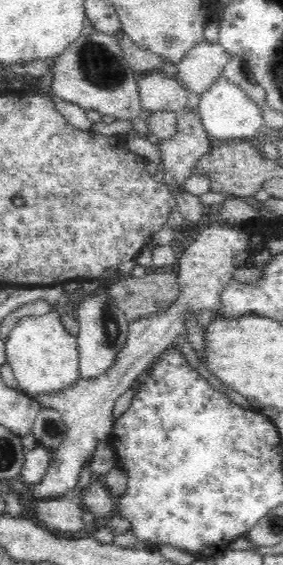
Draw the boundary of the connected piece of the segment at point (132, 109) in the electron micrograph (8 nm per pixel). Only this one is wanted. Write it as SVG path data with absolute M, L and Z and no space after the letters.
M82 34L67 46L61 56L52 61L50 72L53 72L53 94L61 100L127 122L146 115L141 105L137 72L127 63L121 44L109 34Z

